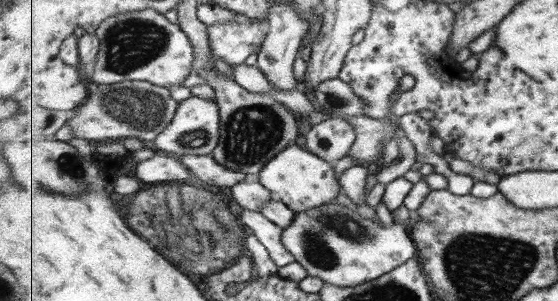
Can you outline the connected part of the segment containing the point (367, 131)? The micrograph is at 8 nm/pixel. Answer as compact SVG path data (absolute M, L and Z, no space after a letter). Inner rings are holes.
M366 115L340 116L349 121L356 130L356 140L348 156L357 160L357 166L377 169L383 158L383 148L397 136L399 126L388 119L375 119Z

